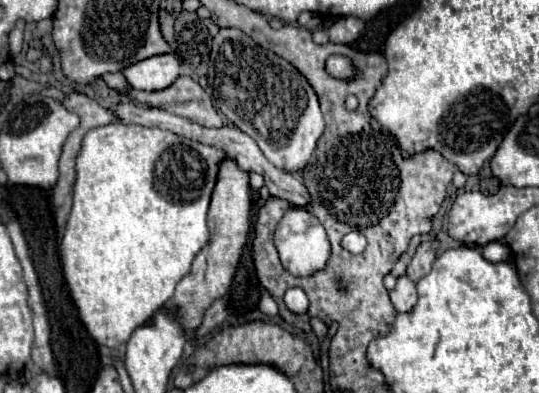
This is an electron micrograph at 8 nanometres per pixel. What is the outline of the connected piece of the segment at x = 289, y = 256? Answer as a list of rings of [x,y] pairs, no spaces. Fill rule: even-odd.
[[[293,205],[287,207],[285,215],[277,223],[277,229],[275,229],[275,247],[279,251],[281,265],[291,275],[297,275],[297,277],[309,277],[309,275],[325,269],[327,259],[331,255],[331,245],[329,245],[329,239],[327,239],[327,231],[319,223],[319,219],[315,215],[311,215],[309,211],[297,209]]]

